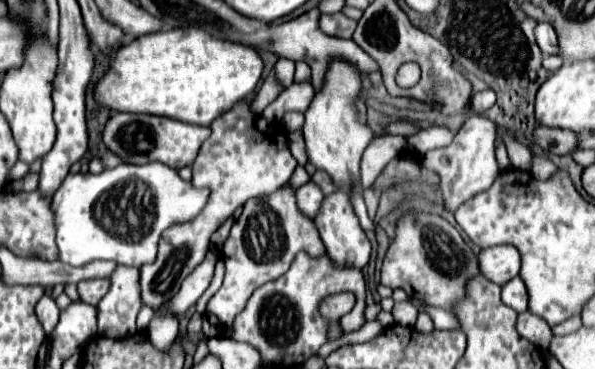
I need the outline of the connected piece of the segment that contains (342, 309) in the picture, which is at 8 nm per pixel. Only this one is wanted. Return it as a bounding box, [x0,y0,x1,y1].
[319,294,355,342]

